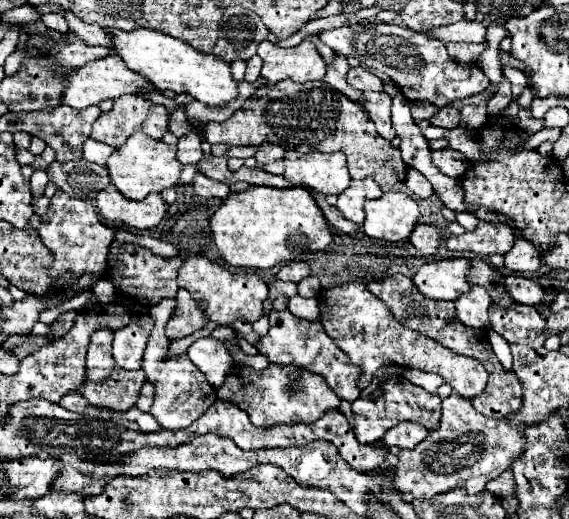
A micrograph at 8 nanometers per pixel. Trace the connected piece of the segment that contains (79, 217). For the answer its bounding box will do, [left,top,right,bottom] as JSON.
[38,190,114,298]

